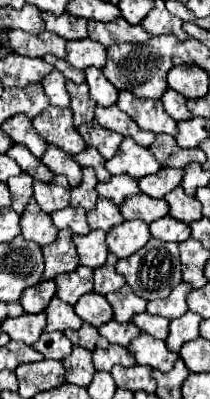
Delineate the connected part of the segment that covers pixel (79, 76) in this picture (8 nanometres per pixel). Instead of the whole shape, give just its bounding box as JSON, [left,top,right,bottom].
[43,55,85,83]

